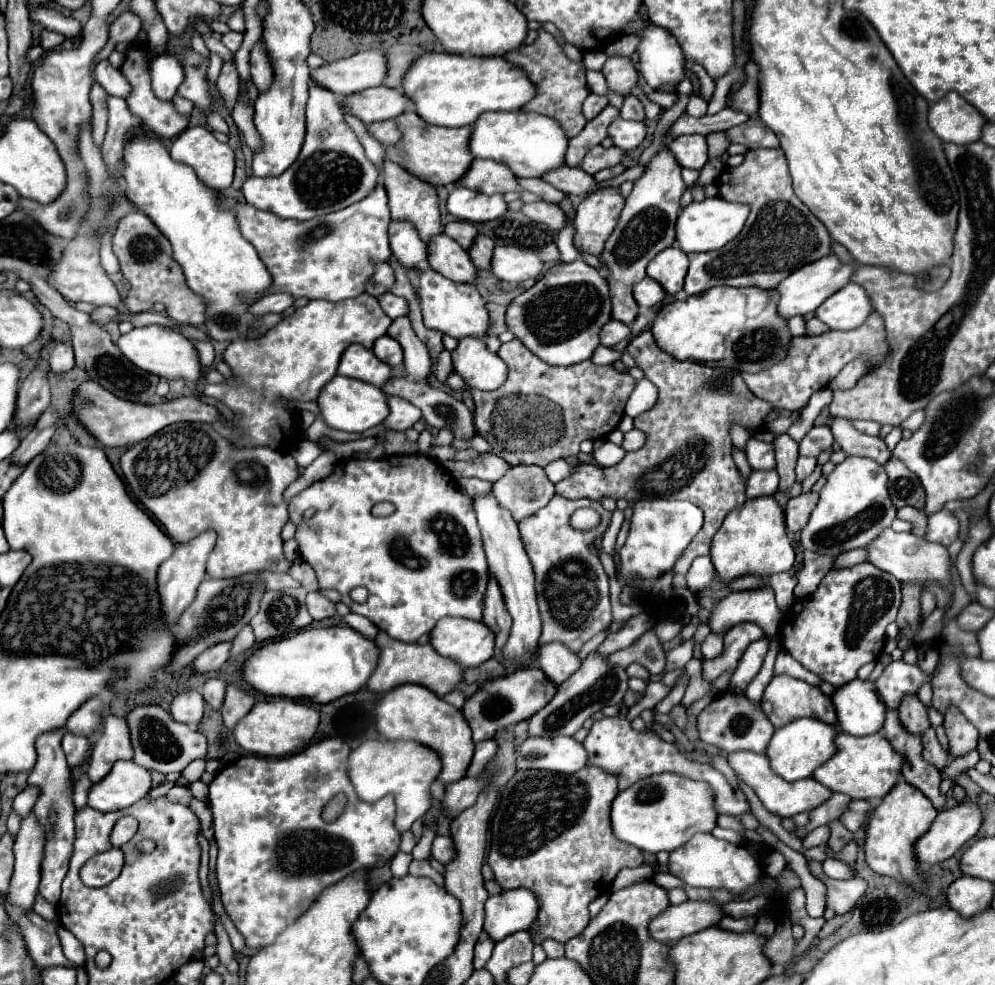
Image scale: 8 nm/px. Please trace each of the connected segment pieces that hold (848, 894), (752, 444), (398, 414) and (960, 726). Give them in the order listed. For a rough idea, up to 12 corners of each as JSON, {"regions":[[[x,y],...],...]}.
{"regions":[[[809,861],[811,875],[825,883],[829,907],[847,913],[865,893],[861,877],[835,881],[823,873],[819,861]],[[751,437],[747,453],[751,469],[775,469],[773,443]],[[389,397],[391,413],[385,425],[393,431],[405,431],[421,419],[419,409]],[[955,707],[945,711],[949,751],[977,747],[977,729]]]}

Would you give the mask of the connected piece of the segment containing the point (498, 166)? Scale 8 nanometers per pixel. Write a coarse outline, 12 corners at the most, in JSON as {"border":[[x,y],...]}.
{"border":[[473,159],[451,187],[485,195],[519,191],[521,199],[541,201],[523,191],[513,171],[497,161]]}

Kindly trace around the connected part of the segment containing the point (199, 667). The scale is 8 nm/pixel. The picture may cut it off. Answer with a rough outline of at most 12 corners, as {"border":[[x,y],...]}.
{"border":[[233,641],[205,649],[193,667],[197,673],[217,671],[231,655]]}

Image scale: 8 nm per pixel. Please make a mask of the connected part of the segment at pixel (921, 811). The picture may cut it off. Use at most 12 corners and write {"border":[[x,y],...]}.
{"border":[[899,779],[871,813],[867,865],[925,893],[915,841],[937,809]]}

